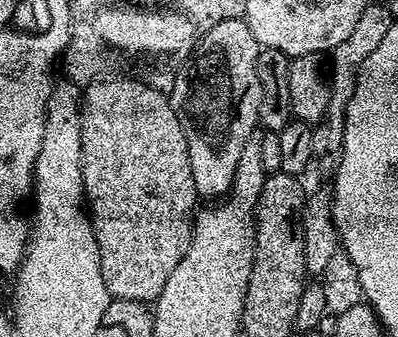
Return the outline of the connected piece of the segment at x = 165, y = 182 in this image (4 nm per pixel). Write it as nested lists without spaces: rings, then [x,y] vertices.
[[[101,77],[95,82],[87,83],[82,90],[80,119],[82,120],[84,201],[92,220],[92,231],[98,244],[102,280],[106,280],[106,288],[113,299],[134,300],[145,304],[155,303],[162,288],[166,288],[166,280],[170,280],[170,272],[174,272],[174,268],[178,268],[178,264],[182,264],[182,256],[186,256],[186,248],[190,248],[192,220],[198,206],[198,195],[190,172],[190,156],[186,148],[186,136],[182,132],[182,124],[178,124],[178,116],[174,112],[169,95],[163,94],[161,90],[150,88],[133,78]]]

